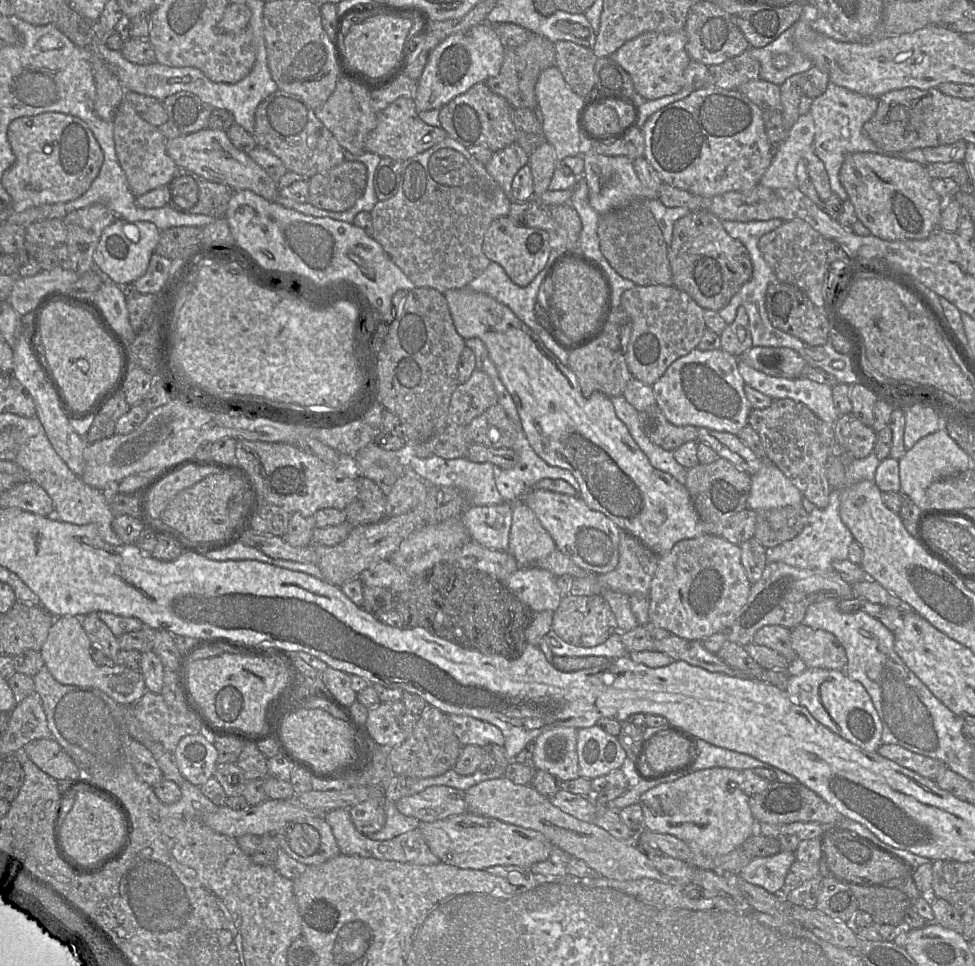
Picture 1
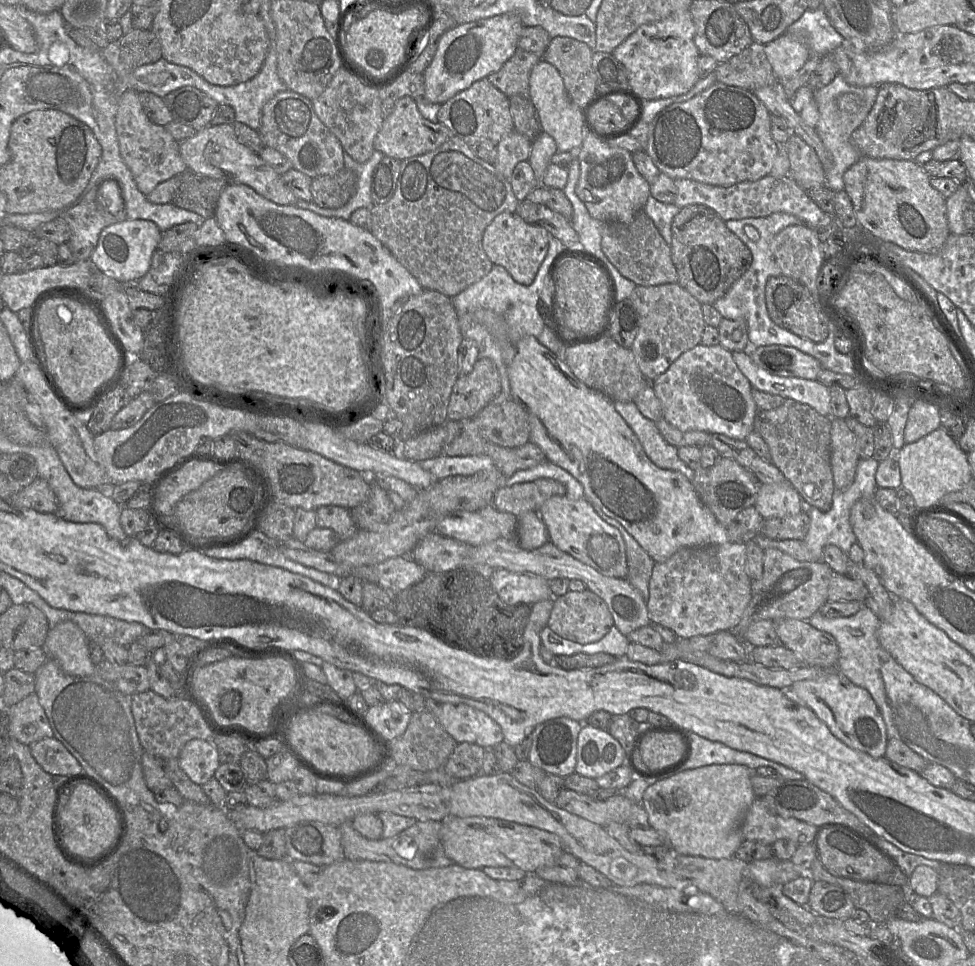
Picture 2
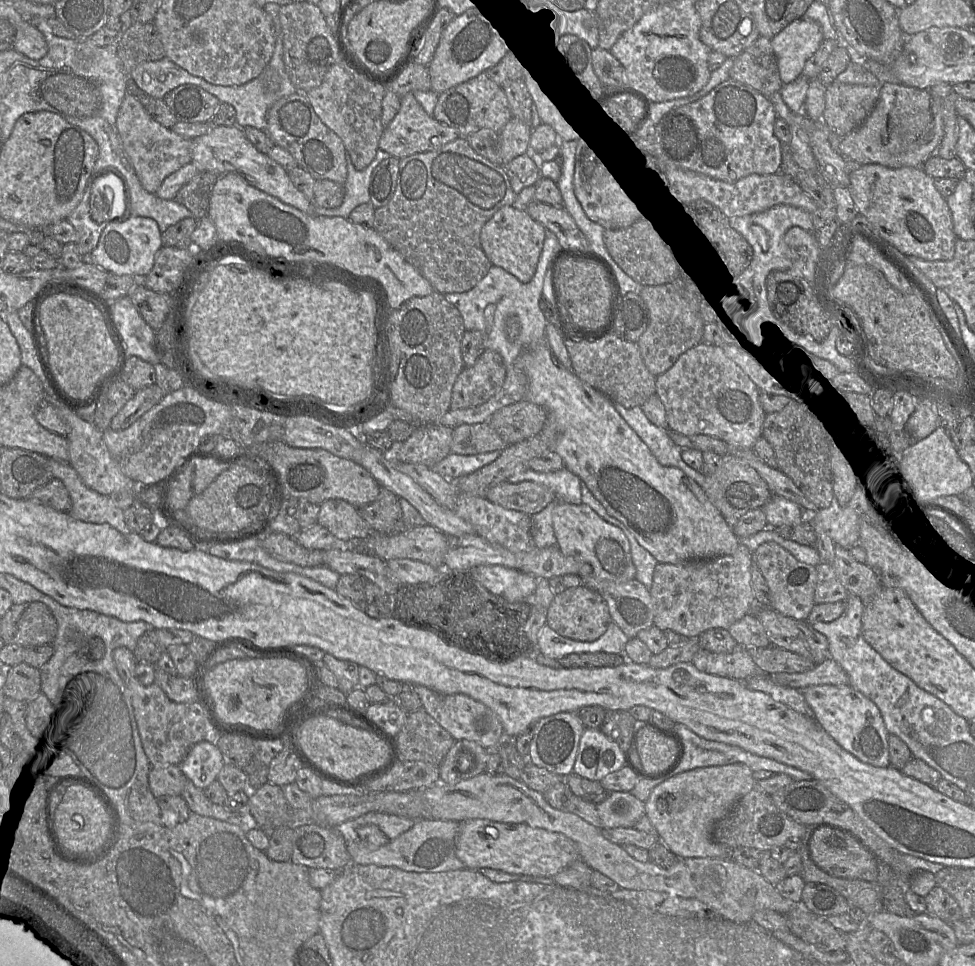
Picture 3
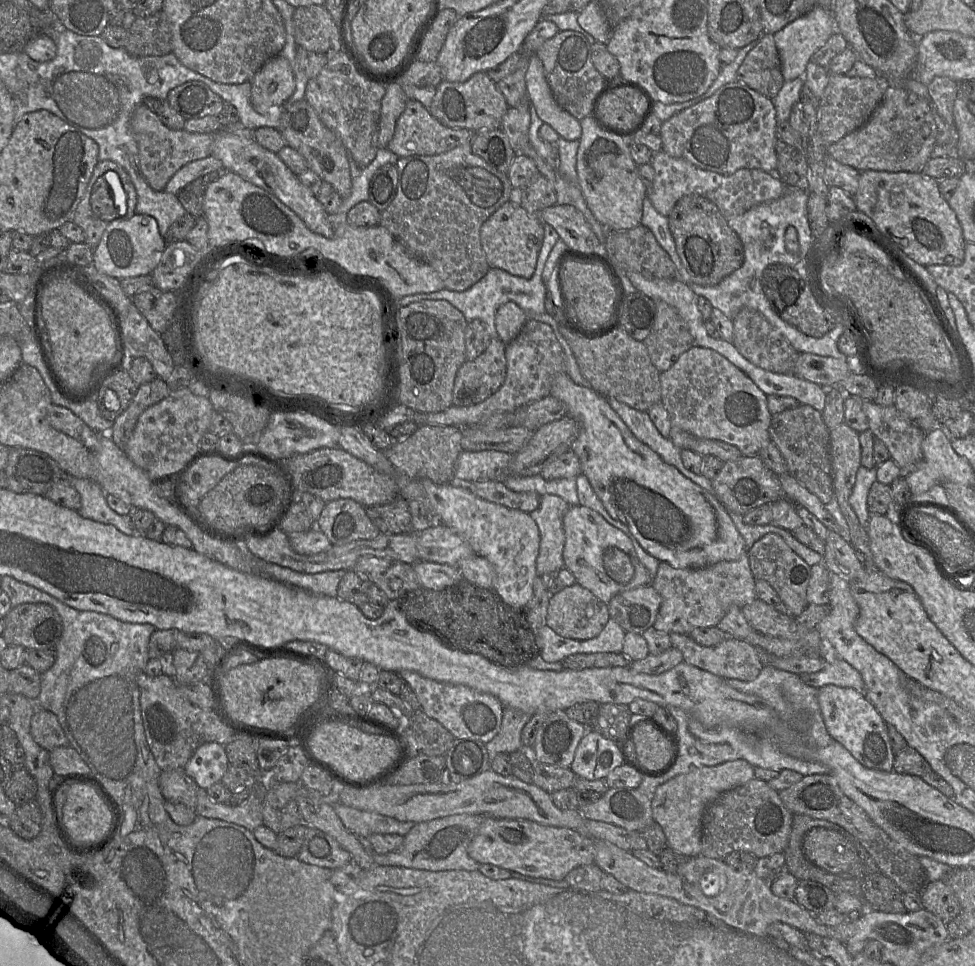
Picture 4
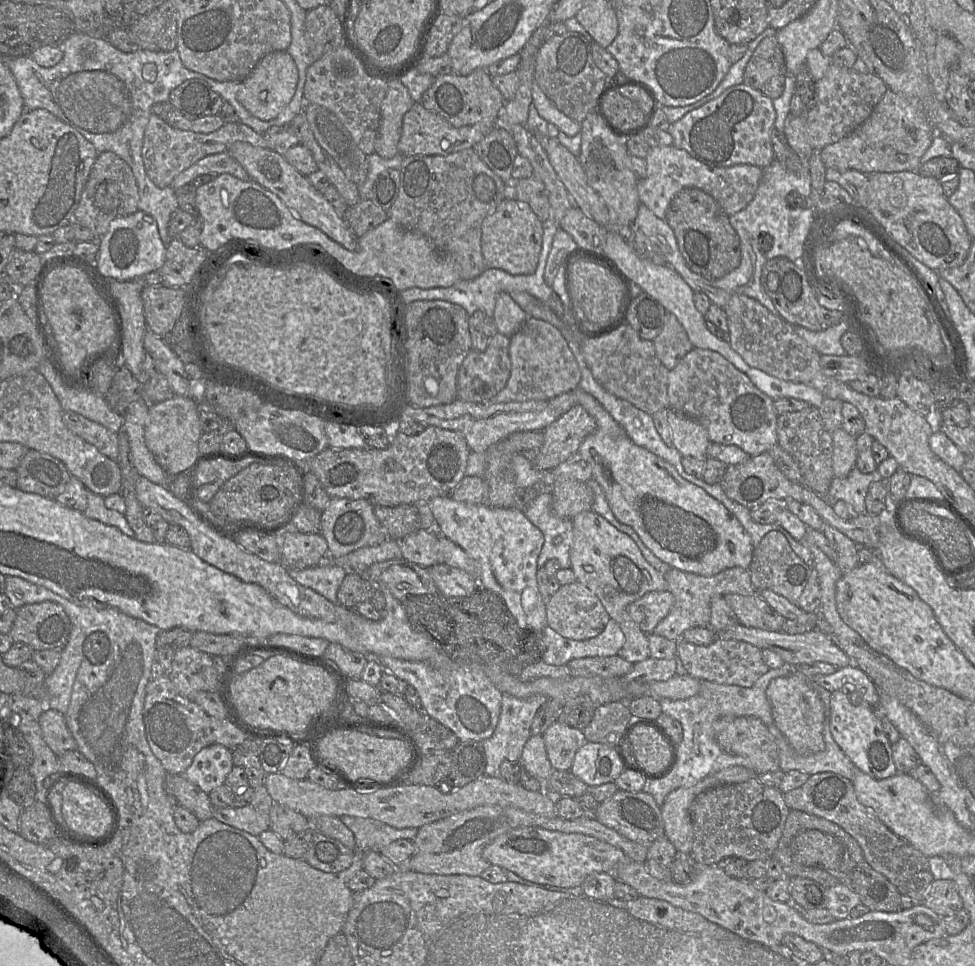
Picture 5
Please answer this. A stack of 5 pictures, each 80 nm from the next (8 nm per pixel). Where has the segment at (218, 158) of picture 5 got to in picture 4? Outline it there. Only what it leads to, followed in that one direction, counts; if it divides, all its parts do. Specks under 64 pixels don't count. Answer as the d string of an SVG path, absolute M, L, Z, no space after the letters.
M213 155L189 162L171 177L165 186L165 191L177 194L197 178L210 172L223 172L223 170L225 170L223 163Z

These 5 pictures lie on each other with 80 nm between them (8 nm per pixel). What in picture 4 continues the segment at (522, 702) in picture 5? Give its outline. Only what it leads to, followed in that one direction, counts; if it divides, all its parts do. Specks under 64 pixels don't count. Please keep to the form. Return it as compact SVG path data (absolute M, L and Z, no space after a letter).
M503 708L500 730L490 742L485 744L490 765L498 754L511 754L523 747L521 733L531 716L517 709Z

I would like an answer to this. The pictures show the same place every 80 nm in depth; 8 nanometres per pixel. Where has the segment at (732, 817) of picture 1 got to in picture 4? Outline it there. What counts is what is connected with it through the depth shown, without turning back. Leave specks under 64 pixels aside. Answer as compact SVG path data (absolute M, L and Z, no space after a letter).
M745 760L729 761L717 766L694 769L660 785L652 799L652 813L654 821L663 829L667 845L688 858L699 856L705 810L724 792L752 780L754 768Z

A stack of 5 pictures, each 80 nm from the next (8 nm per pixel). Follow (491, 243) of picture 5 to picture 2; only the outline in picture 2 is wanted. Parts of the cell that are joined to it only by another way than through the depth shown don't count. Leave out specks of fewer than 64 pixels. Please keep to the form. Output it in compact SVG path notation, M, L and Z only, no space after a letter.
M502 212L485 228L482 247L493 264L504 267L516 282L528 286L547 254L548 237L545 228L525 222L515 212Z

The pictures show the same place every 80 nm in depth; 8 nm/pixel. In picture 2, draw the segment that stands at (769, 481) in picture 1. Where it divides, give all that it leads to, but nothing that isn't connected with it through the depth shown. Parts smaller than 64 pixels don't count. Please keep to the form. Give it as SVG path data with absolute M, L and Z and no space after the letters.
M787 482L762 483L754 507L764 519L796 515L801 512L802 497Z

